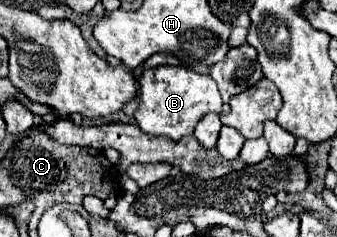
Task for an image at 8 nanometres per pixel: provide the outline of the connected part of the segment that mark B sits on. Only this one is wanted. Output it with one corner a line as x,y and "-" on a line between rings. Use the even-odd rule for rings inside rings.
157,66
151,70
143,70
139,78
139,108
135,110
135,122
139,128
151,136
167,136
171,140
181,140
183,136
191,136
197,122
209,112
221,112
221,96
215,86
215,80
207,74
199,74
191,68
183,66

